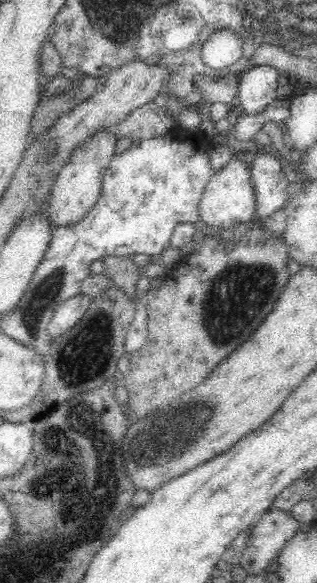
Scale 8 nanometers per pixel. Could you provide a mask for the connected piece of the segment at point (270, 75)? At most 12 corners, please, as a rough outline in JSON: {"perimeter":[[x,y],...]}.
{"perimeter":[[262,65],[239,73],[235,106],[259,114],[277,98],[281,73]]}

